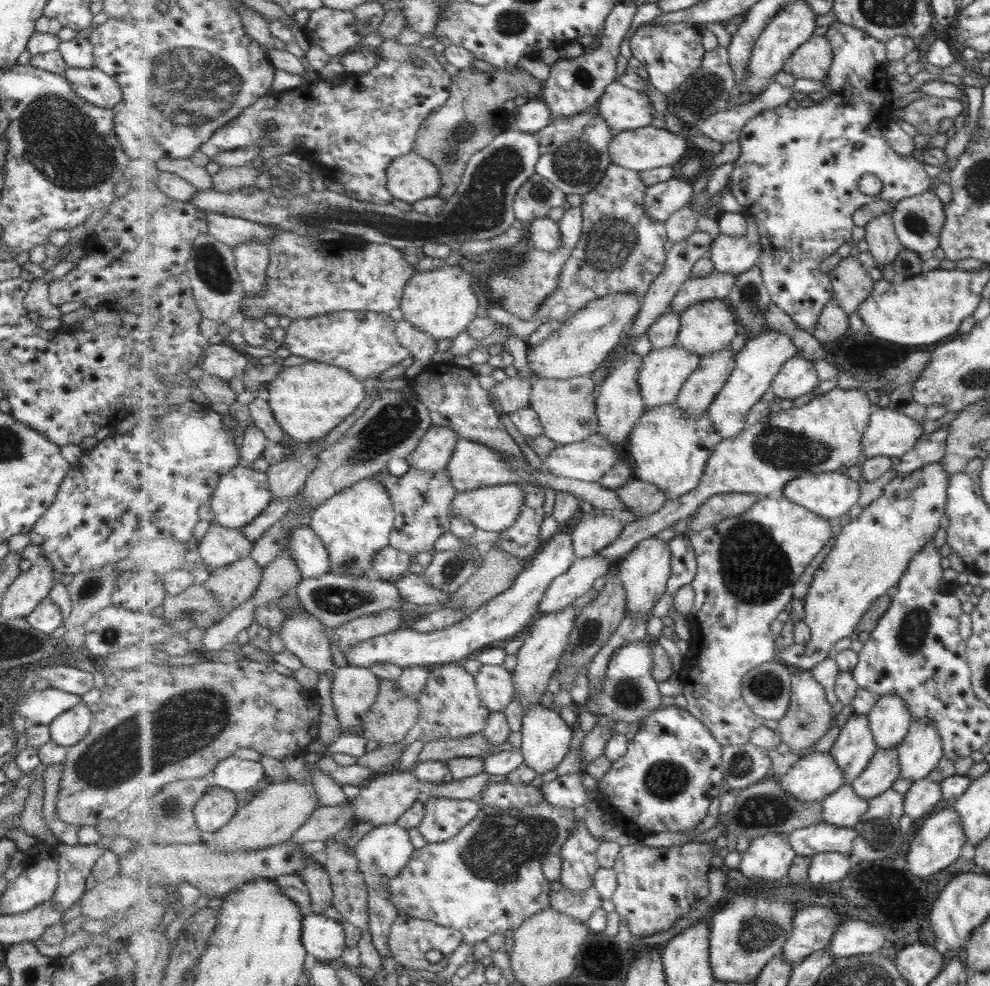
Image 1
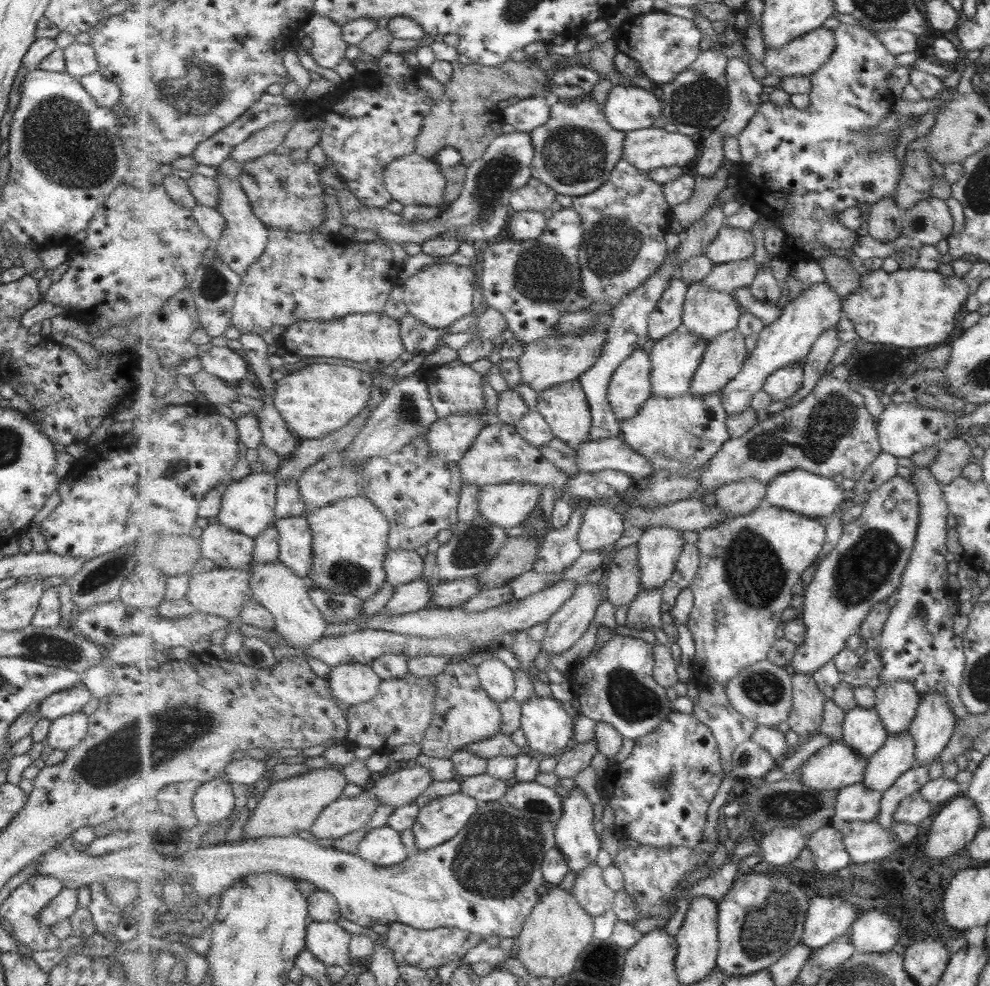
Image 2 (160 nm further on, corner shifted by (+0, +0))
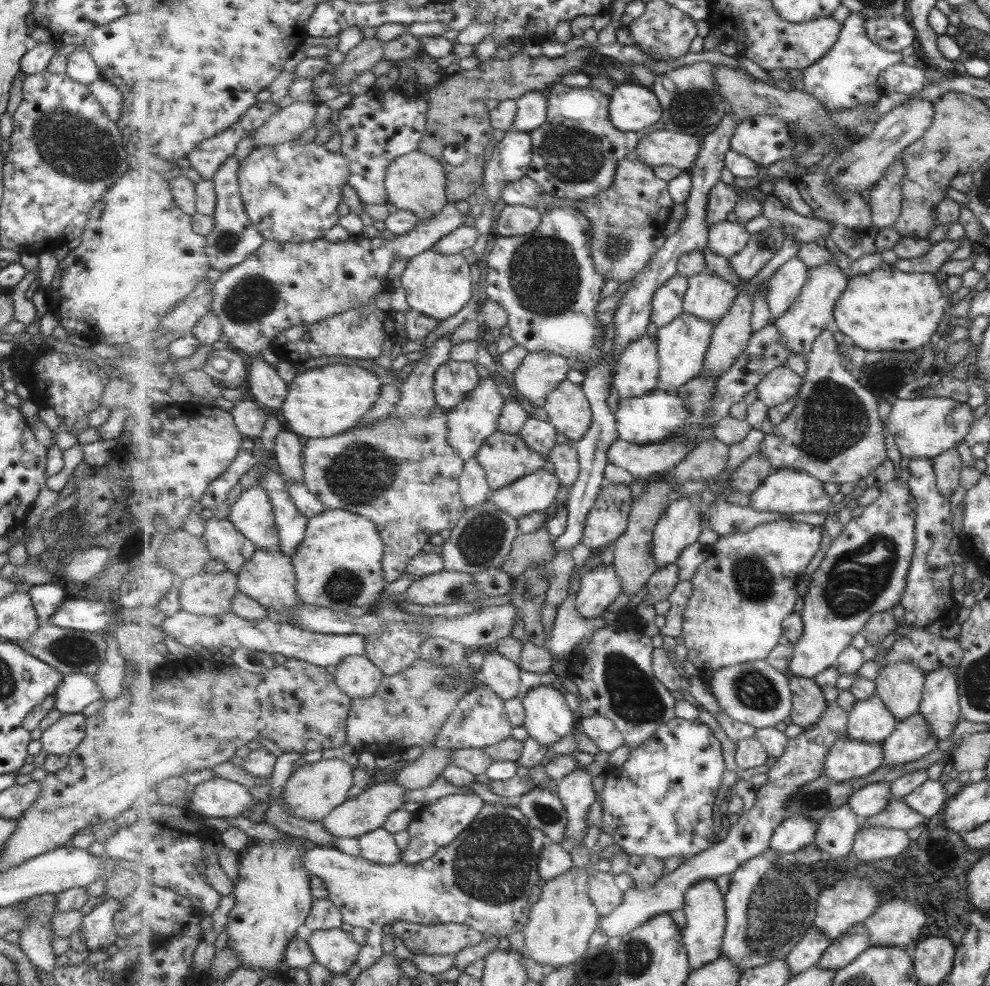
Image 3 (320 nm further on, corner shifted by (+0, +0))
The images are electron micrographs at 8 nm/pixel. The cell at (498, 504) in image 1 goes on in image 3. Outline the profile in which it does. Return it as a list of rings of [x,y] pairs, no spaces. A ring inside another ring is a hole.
[[[543,469],[495,490],[491,501],[511,516],[523,518],[531,512],[549,508],[556,501],[559,486],[559,478]]]

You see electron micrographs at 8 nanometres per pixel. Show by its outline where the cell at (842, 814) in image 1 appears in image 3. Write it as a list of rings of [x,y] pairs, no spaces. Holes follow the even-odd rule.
[[[887,781],[866,784],[850,796],[849,808],[863,818],[881,814],[881,812],[885,812],[893,798],[891,787]]]

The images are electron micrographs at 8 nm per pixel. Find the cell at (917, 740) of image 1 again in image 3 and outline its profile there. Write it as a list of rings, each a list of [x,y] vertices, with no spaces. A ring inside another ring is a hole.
[[[939,667],[926,674],[926,691],[920,706],[920,712],[931,725],[932,733],[939,740],[945,740],[957,718],[960,706],[957,706],[958,681],[953,667]]]

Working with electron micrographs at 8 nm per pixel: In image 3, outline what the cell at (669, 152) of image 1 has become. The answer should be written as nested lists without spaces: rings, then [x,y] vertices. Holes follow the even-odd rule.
[[[665,129],[654,130],[639,140],[635,151],[645,164],[653,168],[669,165],[685,171],[697,162],[703,143],[703,140],[693,134]]]

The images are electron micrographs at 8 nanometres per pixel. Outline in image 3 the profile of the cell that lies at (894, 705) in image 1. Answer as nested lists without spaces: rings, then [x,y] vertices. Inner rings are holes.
[[[903,661],[886,664],[875,681],[876,694],[898,721],[920,712],[926,691],[926,674],[920,666]]]

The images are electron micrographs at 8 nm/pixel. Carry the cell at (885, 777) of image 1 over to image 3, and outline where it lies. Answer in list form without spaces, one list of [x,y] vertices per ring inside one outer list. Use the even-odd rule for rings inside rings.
[[[919,712],[909,719],[900,720],[895,732],[882,742],[885,765],[907,764],[925,758],[936,748],[931,725]]]

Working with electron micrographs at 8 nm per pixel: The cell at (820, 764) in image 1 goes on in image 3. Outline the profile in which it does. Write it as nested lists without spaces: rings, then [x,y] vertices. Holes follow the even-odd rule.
[[[843,736],[831,747],[826,758],[825,776],[834,781],[865,779],[885,764],[881,743],[870,743]]]

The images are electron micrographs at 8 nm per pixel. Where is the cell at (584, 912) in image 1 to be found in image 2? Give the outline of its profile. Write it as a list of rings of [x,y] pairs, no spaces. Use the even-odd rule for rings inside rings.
[[[597,863],[588,866],[576,876],[571,892],[593,918],[614,907],[616,892],[605,883],[603,869]]]

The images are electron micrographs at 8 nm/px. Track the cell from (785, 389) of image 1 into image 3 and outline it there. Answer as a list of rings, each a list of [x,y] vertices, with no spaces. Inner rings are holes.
[[[786,365],[775,368],[757,386],[758,400],[769,408],[786,404],[797,397],[803,384],[804,378]]]

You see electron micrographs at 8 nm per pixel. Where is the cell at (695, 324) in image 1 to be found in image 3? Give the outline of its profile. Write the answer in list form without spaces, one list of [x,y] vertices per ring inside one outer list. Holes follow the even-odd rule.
[[[705,269],[688,277],[684,310],[715,325],[734,306],[734,300],[739,293],[731,282],[723,280],[713,270]]]

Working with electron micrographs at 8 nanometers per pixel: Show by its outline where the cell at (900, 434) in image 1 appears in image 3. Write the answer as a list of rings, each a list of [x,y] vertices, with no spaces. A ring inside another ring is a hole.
[[[898,398],[888,416],[888,430],[894,436],[901,454],[911,460],[932,459],[943,451],[956,448],[969,434],[971,424],[972,409],[966,403],[951,398]]]

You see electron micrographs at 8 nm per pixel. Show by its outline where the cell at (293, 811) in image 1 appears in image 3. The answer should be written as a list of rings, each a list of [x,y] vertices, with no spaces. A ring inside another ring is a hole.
[[[336,758],[305,763],[302,767],[295,769],[283,789],[287,797],[283,799],[285,812],[295,818],[303,818],[307,822],[322,822],[348,799],[351,787],[355,785],[354,769],[345,760]]]

